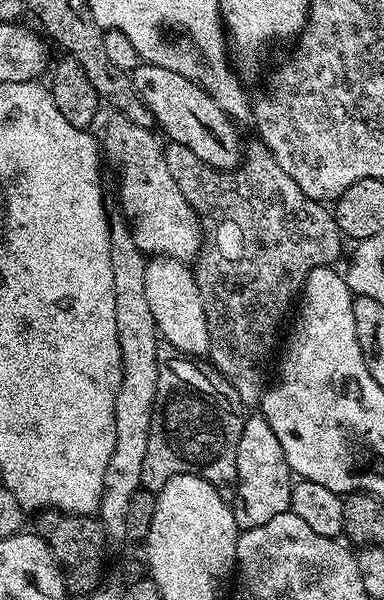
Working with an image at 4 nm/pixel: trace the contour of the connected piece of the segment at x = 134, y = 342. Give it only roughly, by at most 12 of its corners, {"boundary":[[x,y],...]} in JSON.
{"boundary":[[123,216],[110,265],[124,371],[98,520],[128,535],[156,410],[162,341],[148,261]]}

